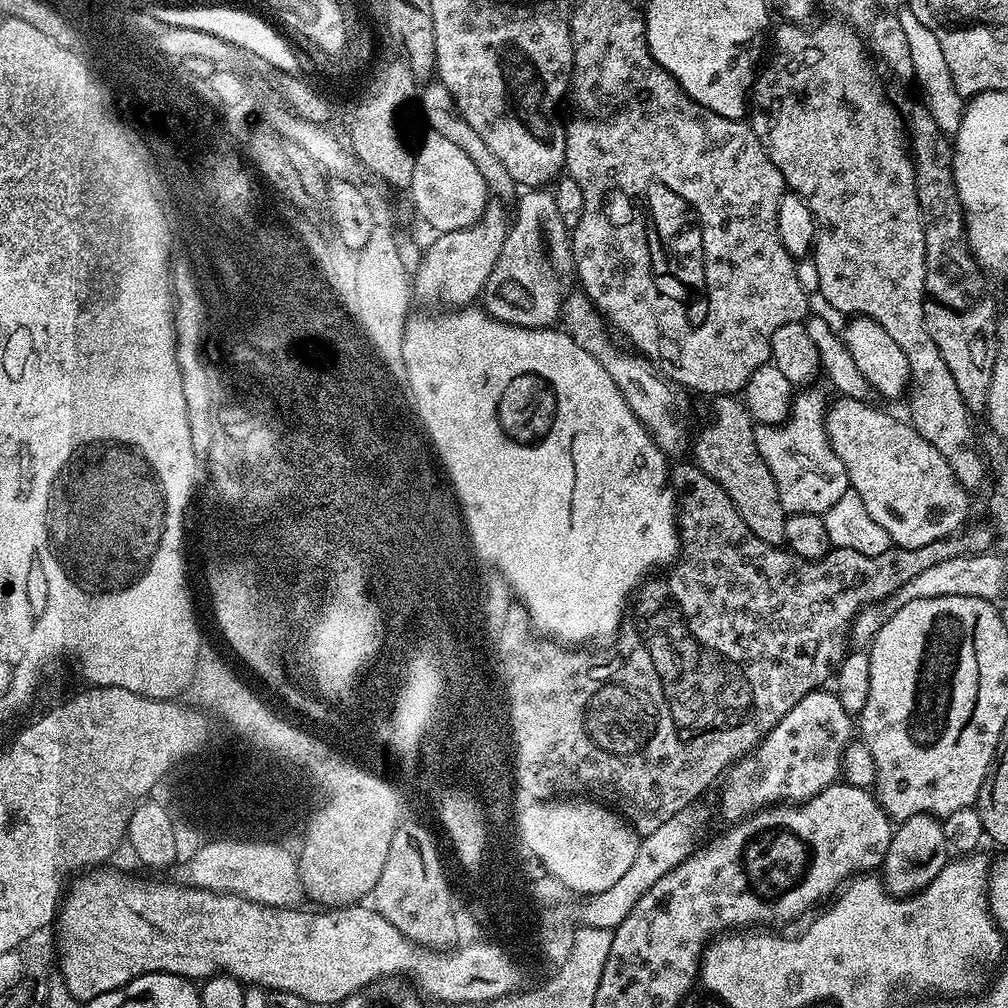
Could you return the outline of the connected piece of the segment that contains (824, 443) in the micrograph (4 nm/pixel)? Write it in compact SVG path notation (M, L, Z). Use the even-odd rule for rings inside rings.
M808 386L795 393L792 410L783 424L756 424L753 427L754 442L757 452L769 467L777 484L778 498L784 511L788 514L804 513L806 515L823 514L850 489L846 466L834 454L832 444L828 441L828 432L824 429L824 419L830 409L829 397L824 397L816 386Z

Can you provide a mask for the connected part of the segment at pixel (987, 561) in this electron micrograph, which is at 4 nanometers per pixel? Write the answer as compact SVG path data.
M996 554L983 556L959 556L948 558L946 562L938 562L938 566L930 566L922 570L915 578L910 578L906 586L902 586L897 592L875 606L869 606L857 614L850 629L851 643L856 646L871 645L872 639L882 630L882 626L906 602L914 602L918 598L946 598L947 596L969 596L970 598L982 598L983 600L995 601L996 595L1004 588L1004 564L996 557Z

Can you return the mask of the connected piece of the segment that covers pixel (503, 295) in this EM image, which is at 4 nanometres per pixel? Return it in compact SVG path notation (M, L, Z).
M539 187L523 194L516 204L516 216L514 212L506 242L502 242L502 254L498 254L498 262L484 284L482 300L490 300L498 320L519 328L550 328L561 319L562 313L558 310L556 278L538 248L538 212L550 204L552 192Z

